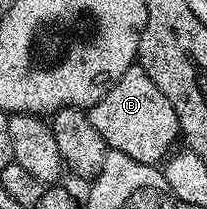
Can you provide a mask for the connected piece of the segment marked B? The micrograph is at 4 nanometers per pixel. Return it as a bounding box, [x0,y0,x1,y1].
[88,64,180,166]

